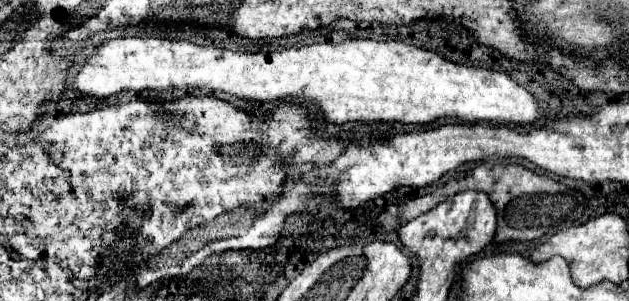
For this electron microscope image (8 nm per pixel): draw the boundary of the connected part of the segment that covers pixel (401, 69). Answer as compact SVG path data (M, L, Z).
M113 39L101 43L83 65L73 87L79 93L93 97L111 97L119 91L143 91L143 89L187 89L189 93L201 93L207 89L225 91L247 101L275 101L281 97L307 97L319 105L329 123L347 121L401 121L401 123L433 123L437 119L455 119L465 123L515 123L527 125L541 117L537 101L505 73L467 67L451 63L433 51L417 49L413 45L395 41L371 41L371 39L347 39L343 43L315 43L297 49L271 51L271 53L233 53L229 49L213 45L195 45L191 41L169 39Z

